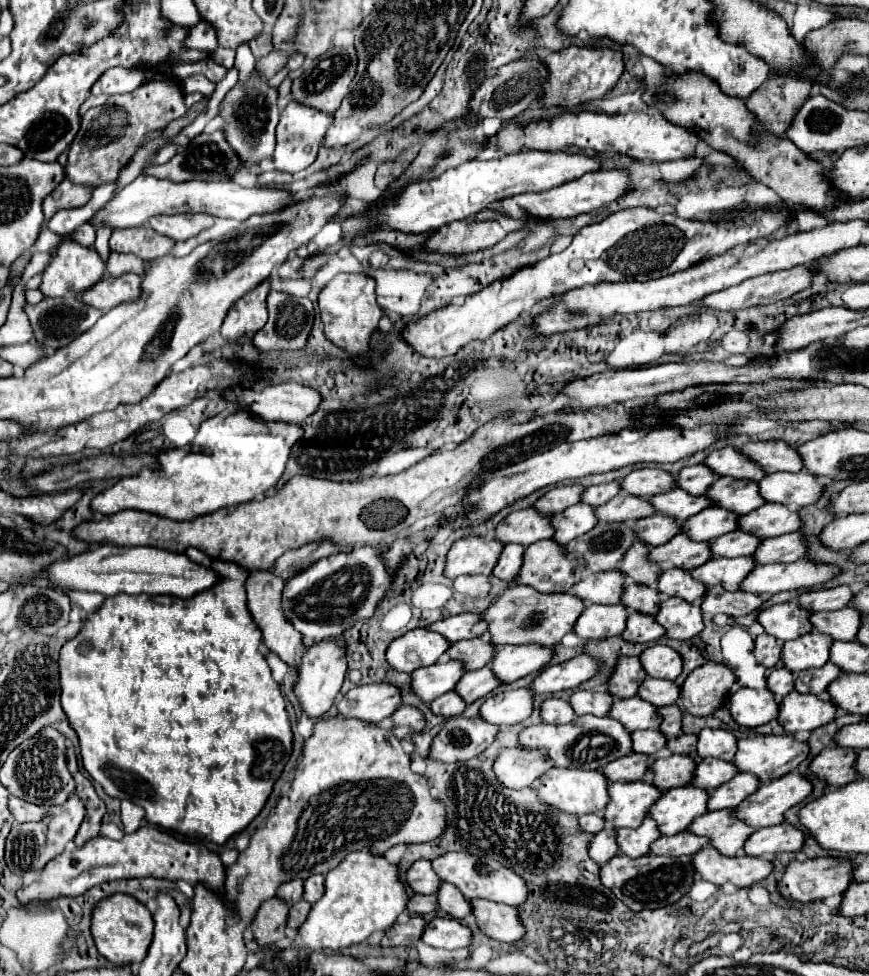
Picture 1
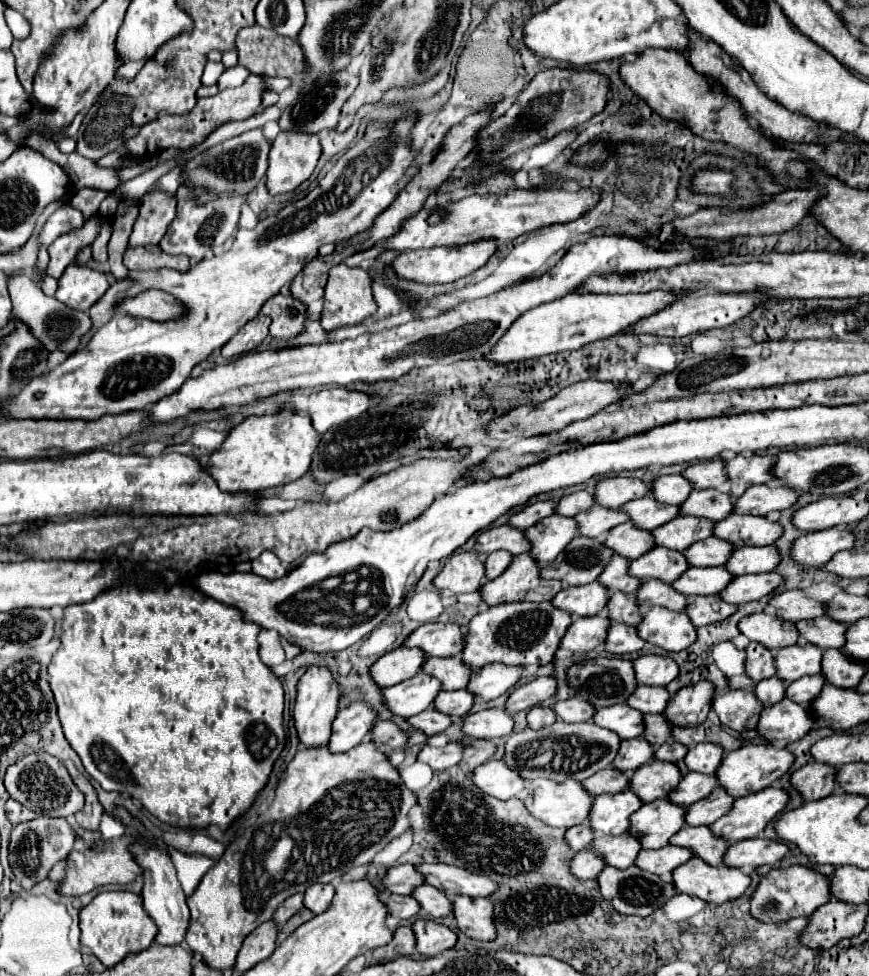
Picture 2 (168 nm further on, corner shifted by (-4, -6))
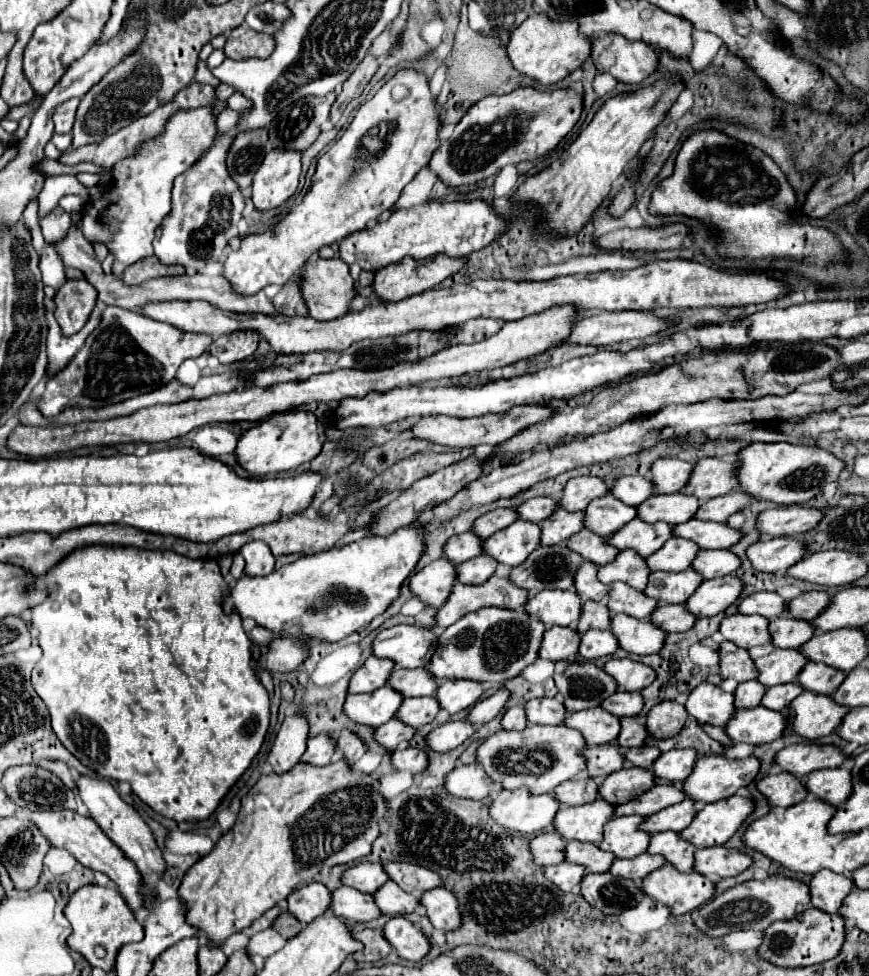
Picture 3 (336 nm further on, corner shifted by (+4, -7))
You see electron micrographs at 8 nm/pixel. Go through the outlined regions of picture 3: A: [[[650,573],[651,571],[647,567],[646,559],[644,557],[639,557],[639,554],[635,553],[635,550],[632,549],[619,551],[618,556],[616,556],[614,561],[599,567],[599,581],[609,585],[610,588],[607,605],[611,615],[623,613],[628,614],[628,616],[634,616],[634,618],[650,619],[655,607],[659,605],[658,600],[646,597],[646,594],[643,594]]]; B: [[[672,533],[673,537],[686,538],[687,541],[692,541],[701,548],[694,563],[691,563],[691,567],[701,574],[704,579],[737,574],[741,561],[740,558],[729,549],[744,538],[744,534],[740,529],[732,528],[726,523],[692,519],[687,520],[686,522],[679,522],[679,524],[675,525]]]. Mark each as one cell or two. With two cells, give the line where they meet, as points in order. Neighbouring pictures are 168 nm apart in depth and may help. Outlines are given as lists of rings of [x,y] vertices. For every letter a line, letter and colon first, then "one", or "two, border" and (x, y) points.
A: two, border (608, 584), (614, 581), (621, 581), (642, 591)
B: two, border (701, 549), (715, 548), (728, 549)

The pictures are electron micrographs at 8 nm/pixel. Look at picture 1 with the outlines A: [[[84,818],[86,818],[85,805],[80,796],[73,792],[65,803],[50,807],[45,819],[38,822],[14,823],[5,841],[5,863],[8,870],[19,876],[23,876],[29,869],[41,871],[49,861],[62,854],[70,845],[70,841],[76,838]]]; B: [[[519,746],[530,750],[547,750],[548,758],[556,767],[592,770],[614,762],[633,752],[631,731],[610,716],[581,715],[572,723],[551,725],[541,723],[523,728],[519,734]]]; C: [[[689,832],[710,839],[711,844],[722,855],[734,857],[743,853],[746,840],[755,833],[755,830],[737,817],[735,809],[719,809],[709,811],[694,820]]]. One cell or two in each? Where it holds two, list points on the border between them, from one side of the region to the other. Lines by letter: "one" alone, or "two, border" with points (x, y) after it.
A: one
B: one
C: one

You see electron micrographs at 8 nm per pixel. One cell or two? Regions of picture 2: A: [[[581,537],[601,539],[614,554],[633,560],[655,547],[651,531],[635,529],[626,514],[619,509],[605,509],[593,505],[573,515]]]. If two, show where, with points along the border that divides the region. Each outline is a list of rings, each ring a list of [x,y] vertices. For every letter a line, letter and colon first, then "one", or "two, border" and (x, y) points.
A: two, border (628, 522), (616, 524), (601, 539)

